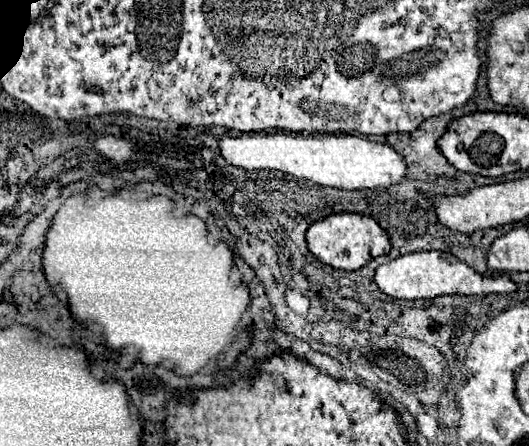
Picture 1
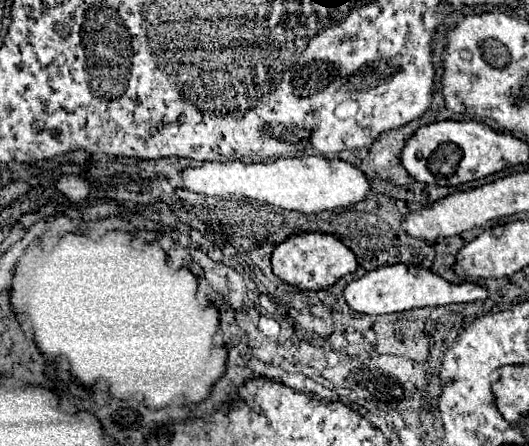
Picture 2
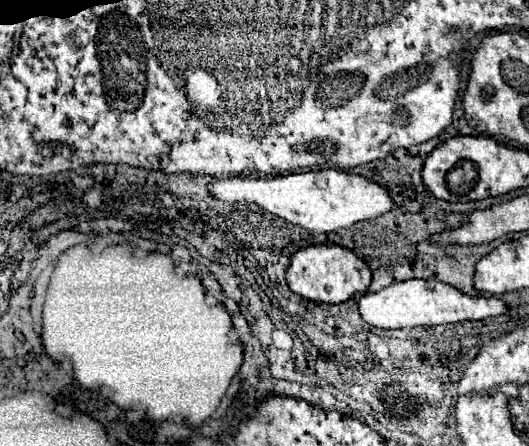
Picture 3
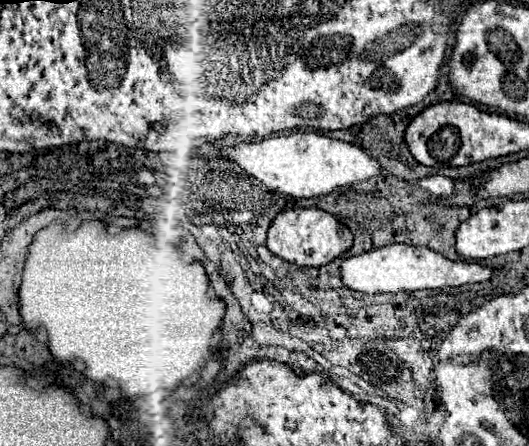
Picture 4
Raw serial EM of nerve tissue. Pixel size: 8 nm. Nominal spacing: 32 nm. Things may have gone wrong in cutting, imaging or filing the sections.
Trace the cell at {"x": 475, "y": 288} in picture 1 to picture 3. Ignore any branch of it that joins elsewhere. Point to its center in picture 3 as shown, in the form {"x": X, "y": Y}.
{"x": 408, "y": 304}

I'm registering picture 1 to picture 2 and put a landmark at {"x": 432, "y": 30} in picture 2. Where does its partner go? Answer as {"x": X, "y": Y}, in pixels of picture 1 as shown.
{"x": 485, "y": 21}

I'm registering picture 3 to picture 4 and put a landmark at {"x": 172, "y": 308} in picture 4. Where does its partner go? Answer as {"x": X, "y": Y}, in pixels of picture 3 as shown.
{"x": 196, "y": 346}

